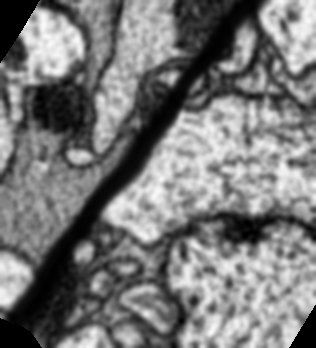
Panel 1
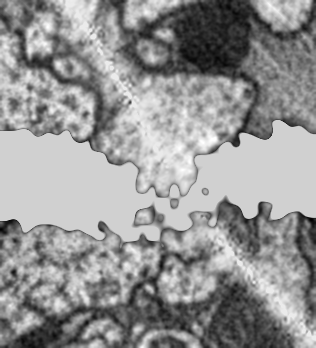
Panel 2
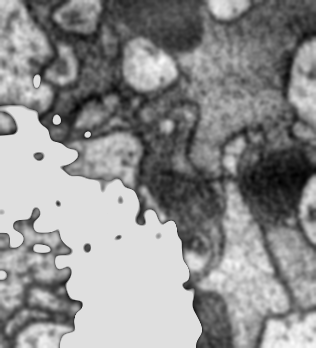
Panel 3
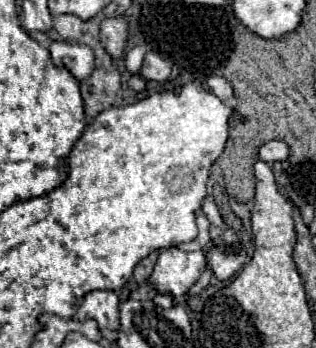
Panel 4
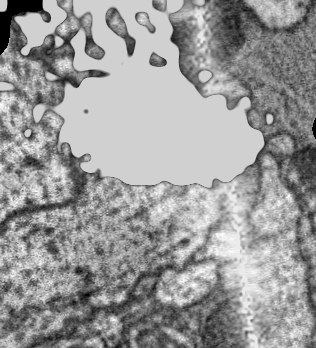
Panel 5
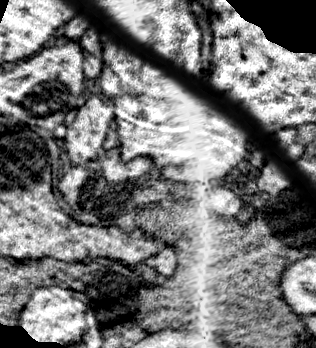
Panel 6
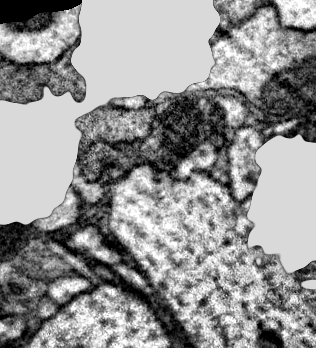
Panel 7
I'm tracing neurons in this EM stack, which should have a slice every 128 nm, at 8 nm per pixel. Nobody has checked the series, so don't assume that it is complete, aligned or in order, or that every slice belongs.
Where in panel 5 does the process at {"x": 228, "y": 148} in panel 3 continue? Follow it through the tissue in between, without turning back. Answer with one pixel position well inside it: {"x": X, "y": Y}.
{"x": 279, "y": 145}

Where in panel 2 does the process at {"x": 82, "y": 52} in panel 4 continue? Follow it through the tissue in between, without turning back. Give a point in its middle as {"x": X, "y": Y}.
{"x": 72, "y": 70}

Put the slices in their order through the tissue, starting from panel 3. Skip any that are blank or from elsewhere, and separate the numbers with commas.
3, 7, 6, 1, 4, 5, 2

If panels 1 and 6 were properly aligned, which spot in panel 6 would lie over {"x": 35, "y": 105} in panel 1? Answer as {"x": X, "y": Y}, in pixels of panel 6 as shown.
{"x": 111, "y": 328}

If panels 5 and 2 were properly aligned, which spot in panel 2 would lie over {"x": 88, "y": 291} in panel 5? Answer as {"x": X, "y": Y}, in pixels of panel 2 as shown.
{"x": 94, "y": 288}

